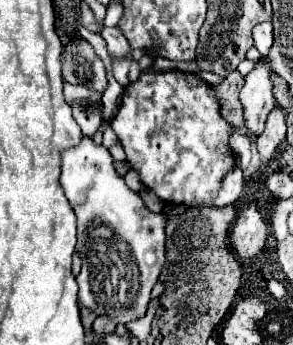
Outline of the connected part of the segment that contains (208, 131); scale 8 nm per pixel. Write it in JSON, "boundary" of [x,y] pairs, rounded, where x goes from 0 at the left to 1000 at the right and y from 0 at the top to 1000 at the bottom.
{"boundary":[[[512,188],[491,212],[478,212],[471,235],[423,258],[416,304],[396,339],[375,351],[375,368],[430,438],[437,478],[471,496],[478,525],[567,588],[635,600],[724,600],[765,513],[805,484],[805,455],[785,420],[792,362],[751,328],[737,258],[676,217],[628,212],[614,200],[526,206],[526,188]]]}

